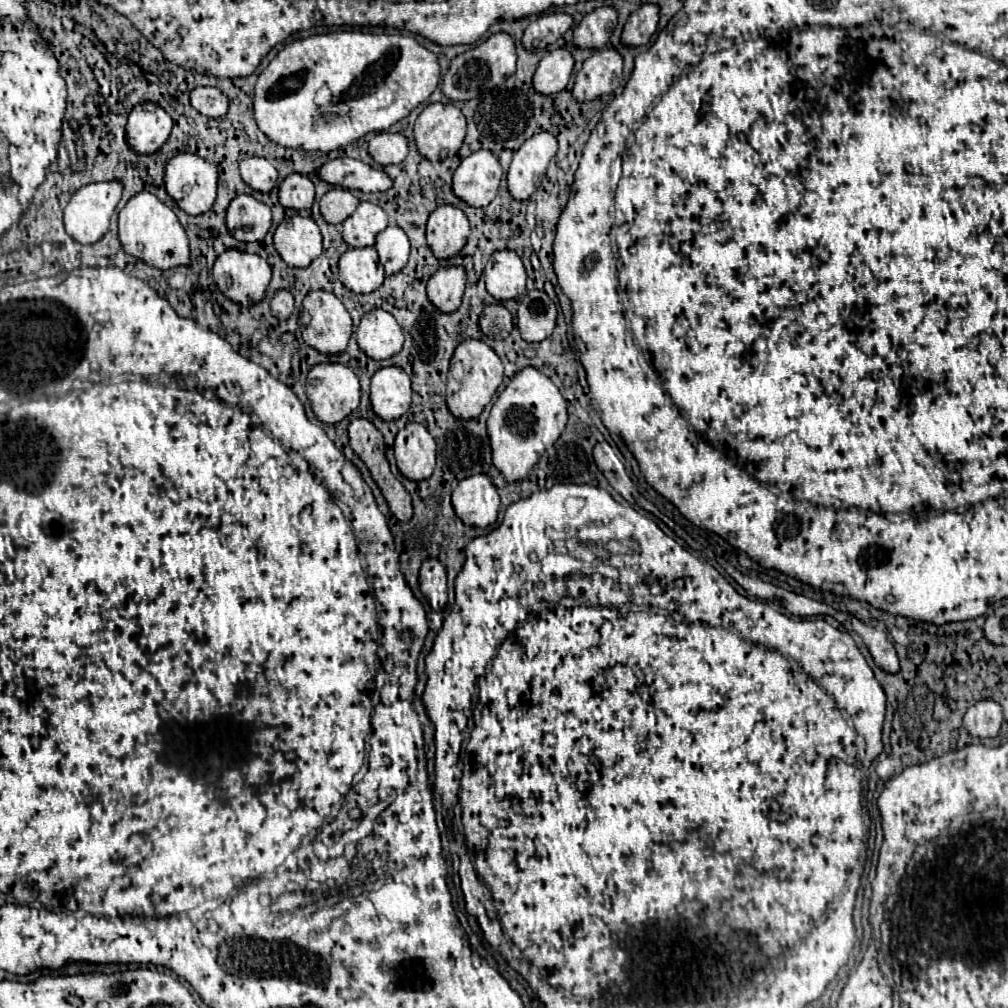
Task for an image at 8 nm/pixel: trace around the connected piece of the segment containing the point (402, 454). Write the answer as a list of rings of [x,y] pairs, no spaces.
[[[409,422],[395,438],[395,460],[399,472],[409,480],[427,480],[435,468],[435,440],[427,428]]]

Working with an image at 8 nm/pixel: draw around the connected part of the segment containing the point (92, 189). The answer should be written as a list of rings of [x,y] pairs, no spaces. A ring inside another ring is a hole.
[[[95,182],[79,188],[65,208],[67,234],[79,244],[95,244],[109,230],[109,218],[115,212],[117,202],[121,200],[121,190],[123,188],[119,182]]]

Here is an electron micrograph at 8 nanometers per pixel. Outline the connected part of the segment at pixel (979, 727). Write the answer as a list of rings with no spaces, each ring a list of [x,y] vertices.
[[[981,700],[967,710],[963,726],[973,738],[995,738],[1003,722],[1003,710],[993,700]]]

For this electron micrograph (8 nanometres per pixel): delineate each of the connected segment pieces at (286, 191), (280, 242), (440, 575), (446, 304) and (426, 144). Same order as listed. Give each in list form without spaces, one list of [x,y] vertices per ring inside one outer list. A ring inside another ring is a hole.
[[[297,172],[289,174],[279,184],[279,202],[285,208],[305,210],[305,208],[311,208],[313,200],[315,200],[313,182],[303,174],[297,174]]]
[[[293,216],[275,230],[275,250],[287,266],[307,268],[321,254],[321,232],[313,218]]]
[[[429,558],[421,564],[419,588],[429,606],[435,612],[441,612],[447,604],[447,572],[437,558]]]
[[[441,268],[427,282],[427,296],[439,312],[455,312],[461,304],[465,290],[463,268]]]
[[[429,104],[415,120],[415,146],[429,162],[441,160],[443,152],[455,156],[463,144],[467,122],[453,104]]]

